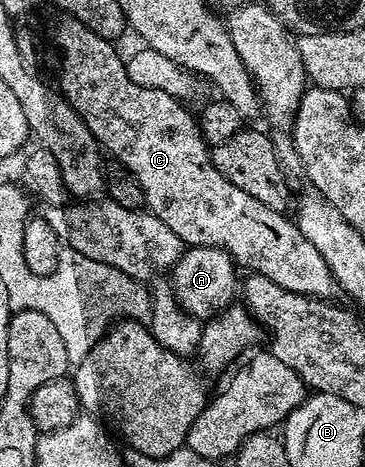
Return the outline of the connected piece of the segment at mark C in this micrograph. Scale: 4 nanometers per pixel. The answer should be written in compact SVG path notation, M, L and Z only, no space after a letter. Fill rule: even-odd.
M61 17L61 20L57 23L57 47L61 50L61 86L59 91L64 99L80 116L84 124L89 127L91 134L97 139L97 142L107 152L110 151L112 158L116 162L122 163L130 173L135 177L135 181L139 181L139 185L143 189L145 194L145 207L155 217L159 217L159 221L163 221L163 225L167 225L167 229L171 229L171 233L175 233L175 237L179 237L182 244L190 247L197 246L215 246L222 247L233 258L239 261L240 266L248 269L252 274L262 275L267 277L271 281L275 281L275 285L283 285L283 289L291 289L295 293L303 293L304 295L310 295L313 299L323 299L326 301L336 300L339 295L339 286L336 278L332 275L331 269L328 268L326 261L320 255L318 249L311 245L303 233L297 228L297 224L285 211L276 211L271 209L267 205L263 205L263 201L255 201L255 197L251 197L247 193L243 193L243 189L239 189L239 185L231 185L231 181L227 181L227 177L223 177L223 173L219 173L219 169L215 169L213 164L213 157L211 154L211 148L208 143L205 142L205 137L201 133L198 120L195 115L192 115L188 111L190 109L180 99L176 99L169 93L160 92L159 89L147 89L140 85L135 85L135 82L131 81L125 72L126 60L117 56L117 51L112 42L103 37L99 37L95 33L91 33L91 29L87 29L79 21L70 19L68 17Z

